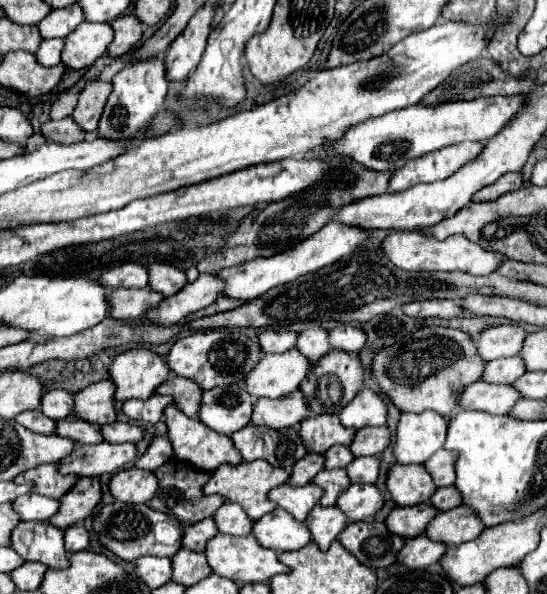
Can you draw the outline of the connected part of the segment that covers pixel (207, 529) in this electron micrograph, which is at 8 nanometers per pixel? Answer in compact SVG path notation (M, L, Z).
M204 519L196 525L190 525L184 529L184 547L192 551L204 551L206 543L218 535L218 527L214 519Z

